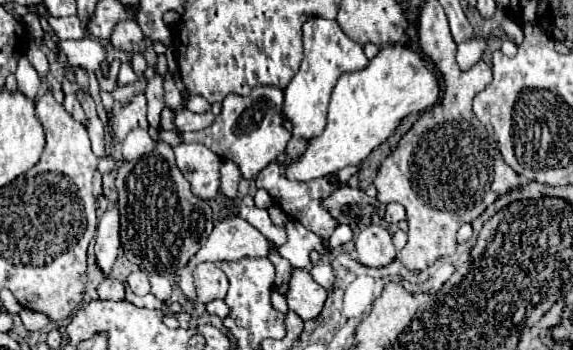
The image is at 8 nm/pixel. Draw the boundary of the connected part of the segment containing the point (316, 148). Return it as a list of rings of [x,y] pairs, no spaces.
[[[393,45],[381,49],[365,69],[339,77],[333,89],[325,131],[307,141],[307,149],[297,161],[283,165],[285,177],[289,181],[311,181],[331,175],[347,165],[361,165],[361,161],[397,129],[403,117],[433,107],[437,99],[437,77],[411,47]]]

